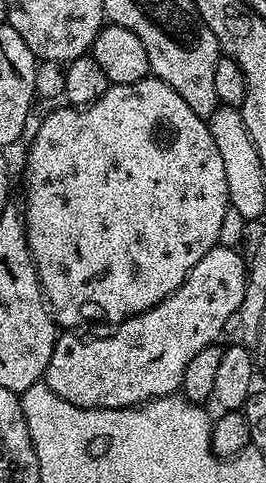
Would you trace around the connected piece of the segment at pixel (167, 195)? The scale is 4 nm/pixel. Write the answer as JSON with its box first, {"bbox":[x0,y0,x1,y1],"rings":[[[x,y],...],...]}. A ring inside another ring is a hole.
{"bbox":[24,75,230,331],"rings":[[[148,75],[136,83],[111,85],[110,89],[104,91],[104,95],[100,95],[100,99],[96,99],[91,105],[61,108],[52,110],[39,123],[38,130],[35,131],[34,138],[30,141],[30,150],[26,153],[24,228],[26,231],[26,248],[30,250],[30,257],[34,260],[34,266],[38,272],[38,283],[42,286],[42,292],[49,304],[55,326],[61,327],[66,331],[78,331],[81,330],[82,321],[114,321],[113,323],[121,323],[129,317],[135,317],[137,313],[147,313],[149,309],[156,307],[156,303],[160,303],[168,295],[172,295],[172,291],[176,291],[186,282],[186,276],[192,271],[192,267],[196,267],[196,263],[200,263],[200,259],[204,259],[204,255],[208,255],[208,251],[219,244],[224,232],[221,224],[224,220],[226,209],[230,207],[230,196],[228,195],[228,178],[224,176],[224,159],[220,159],[220,150],[216,148],[216,143],[212,139],[209,124],[203,118],[198,117],[196,111],[192,111],[192,107],[188,107],[188,103],[184,103],[184,99],[180,99],[180,95],[176,95],[176,91],[172,91],[172,87],[168,87],[168,83],[164,83],[159,77]]]}

